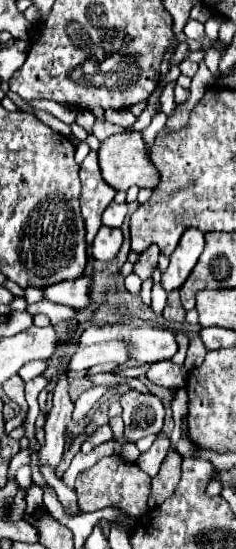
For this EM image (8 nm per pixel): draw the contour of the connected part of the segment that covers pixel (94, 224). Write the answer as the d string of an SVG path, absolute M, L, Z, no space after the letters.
M90 151L84 163L80 165L80 179L82 179L80 207L86 223L86 245L90 247L98 229L102 227L102 223L98 221L104 209L112 203L116 191L102 179L100 167L98 167L98 155L94 151Z

